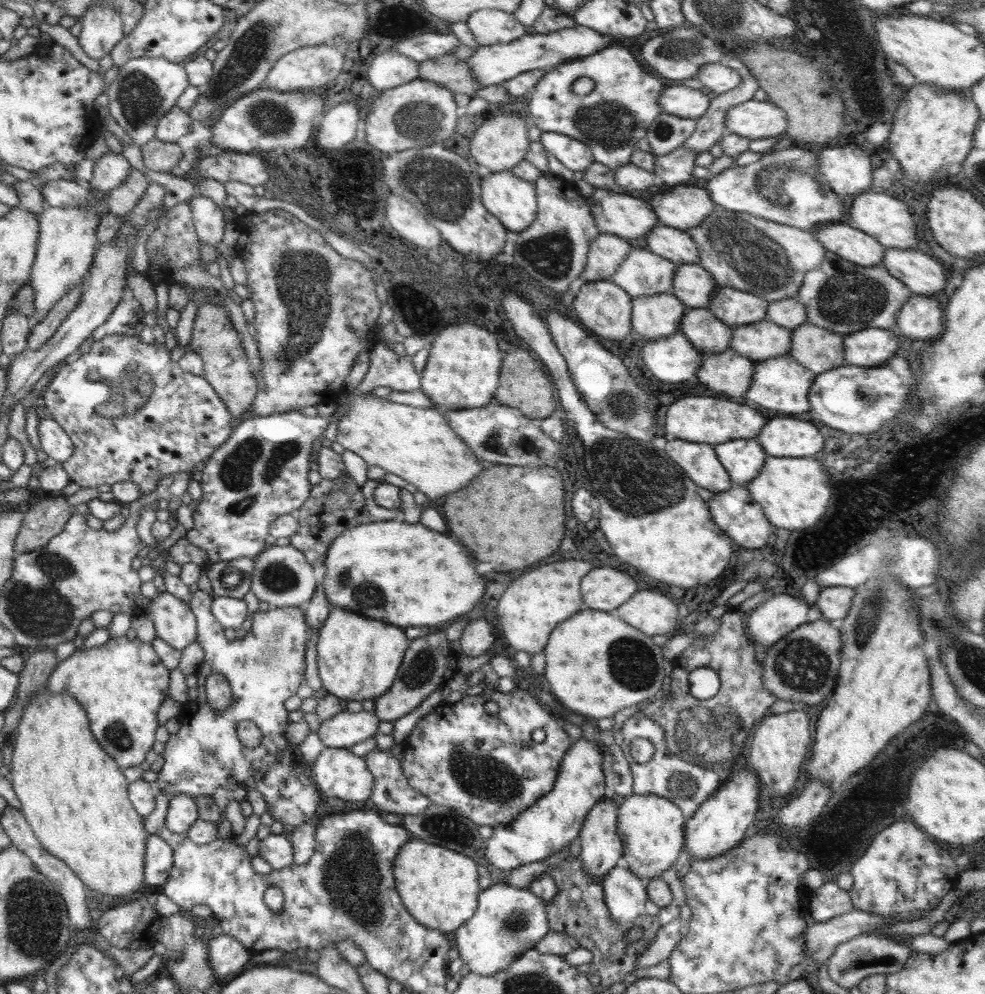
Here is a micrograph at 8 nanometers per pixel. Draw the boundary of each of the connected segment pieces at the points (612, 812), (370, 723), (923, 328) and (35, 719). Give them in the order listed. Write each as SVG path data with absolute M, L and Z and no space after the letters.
M607 793L602 802L596 802L590 814L586 816L579 835L581 852L578 859L582 862L582 866L584 866L584 870L589 874L589 877L593 879L601 880L608 871L622 863L622 839L616 834L618 801L611 793Z
M342 711L323 720L317 735L326 747L351 750L354 744L376 736L380 722L371 711Z
M912 295L896 315L896 326L904 336L914 340L939 339L945 314L935 296Z
M46 684L43 691L34 693L33 698L24 705L23 713L17 726L9 774L11 775L12 788L16 798L18 798L18 802L20 802L20 812L22 812L26 822L32 828L34 836L41 842L40 844L42 844L44 850L50 852L54 858L62 860L78 878L82 879L88 890L98 891L99 894L106 894L106 896L113 896L113 898L117 899L146 888L143 878L148 833L146 833L146 827L144 827L144 818L136 813L129 800L127 792L129 782L124 777L123 770L98 744L96 737L90 732L89 720L86 716L87 712L84 710L84 707L80 706L80 703L75 701L67 692L53 693L48 688L48 684Z

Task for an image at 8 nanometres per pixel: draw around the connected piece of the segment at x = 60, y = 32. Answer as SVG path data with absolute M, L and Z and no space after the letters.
M36 17L37 28L35 31L45 32L50 35L50 38L53 40L54 47L60 46L64 47L66 50L72 53L74 58L77 58L82 65L85 65L89 70L101 72L102 68L99 65L99 60L94 60L94 58L90 58L82 47L80 46L79 40L77 37L74 37L69 28L65 28L64 26L48 24L44 17L37 18Z

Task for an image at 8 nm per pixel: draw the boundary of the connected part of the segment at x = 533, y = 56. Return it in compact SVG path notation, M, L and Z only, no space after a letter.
M575 23L573 27L555 30L546 34L534 34L530 30L530 34L516 38L512 42L488 46L480 45L466 62L470 67L472 76L485 87L490 86L490 84L500 84L506 79L514 78L517 74L529 70L550 70L552 67L562 64L562 62L596 54L599 50L610 45L612 40L616 39Z

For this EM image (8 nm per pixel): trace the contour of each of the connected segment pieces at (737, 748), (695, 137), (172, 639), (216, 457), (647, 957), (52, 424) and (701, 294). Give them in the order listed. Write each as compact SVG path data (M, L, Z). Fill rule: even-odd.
M733 609L722 615L719 623L720 626L715 633L694 639L673 661L673 670L669 675L672 679L670 682L671 699L665 701L661 698L654 699L650 701L646 709L642 710L642 713L664 729L665 745L672 754L677 754L686 762L697 763L702 768L707 767L712 770L722 768L722 770L732 771L735 758L744 751L744 740L750 736L750 730L754 728L756 720L766 716L774 701L779 698L766 690L763 685L763 666L761 658L756 660L754 656L756 648L747 633L746 615ZM698 667L708 667L718 673L721 685L717 696L700 700L690 694L687 676L689 672Z
M751 72L742 78L738 86L717 94L714 99L710 100L708 110L697 119L694 132L683 142L683 146L696 152L706 152L725 134L731 133L731 130L727 129L725 125L726 111L730 110L732 106L754 98L756 90L759 89L759 82Z
M166 591L154 597L149 606L157 638L179 651L197 640L197 620L185 600Z
M342 405L329 417L310 417L299 411L286 411L268 416L248 416L236 421L230 438L210 456L201 469L203 494L193 509L194 528L185 536L194 546L208 553L204 568L215 562L244 557L254 560L268 547L265 538L272 522L282 514L291 514L302 508L310 496L312 485L308 481L308 457L312 452L312 444L323 438L331 418L339 421L346 411L347 406Z
M680 917L668 922L661 926L657 932L656 939L653 943L645 950L644 954L637 958L637 968L646 966L656 966L660 964L662 960L666 960L672 954L672 951L676 948L676 945L683 938L680 933L680 927L682 923Z
M40 419L37 428L41 451L59 463L72 457L74 446L66 431L54 419Z
M680 264L674 273L671 293L686 308L708 308L710 298L717 293L719 287L702 265Z

